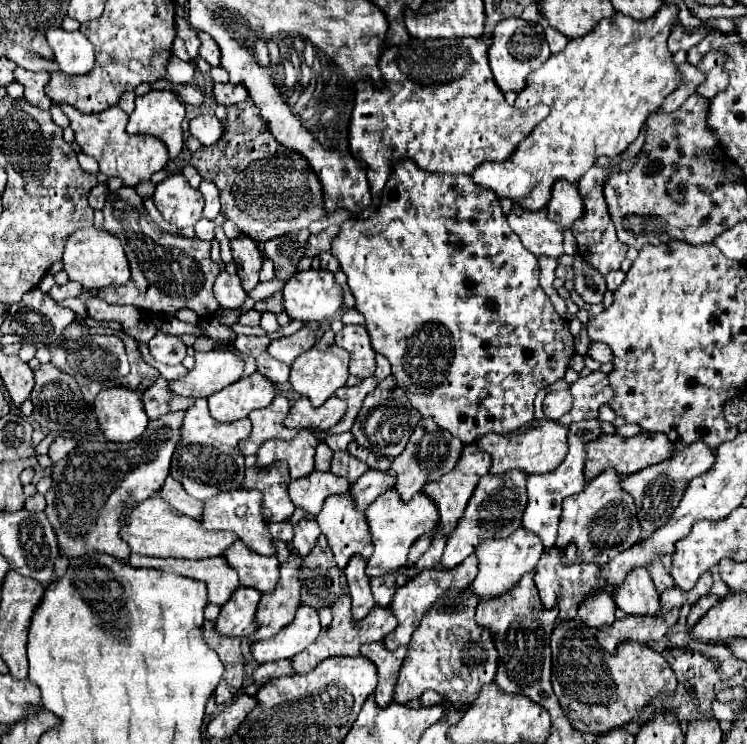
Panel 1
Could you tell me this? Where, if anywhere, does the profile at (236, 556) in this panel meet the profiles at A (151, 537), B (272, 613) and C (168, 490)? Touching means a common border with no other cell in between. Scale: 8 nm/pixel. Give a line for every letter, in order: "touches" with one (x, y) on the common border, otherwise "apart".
A: touches (229, 546)
B: touches (277, 581)
C: apart

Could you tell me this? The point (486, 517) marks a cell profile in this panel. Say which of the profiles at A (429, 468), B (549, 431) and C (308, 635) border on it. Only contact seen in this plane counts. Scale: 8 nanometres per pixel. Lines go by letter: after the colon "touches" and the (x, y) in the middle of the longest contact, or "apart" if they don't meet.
A: apart
B: touches (508, 470)
C: apart

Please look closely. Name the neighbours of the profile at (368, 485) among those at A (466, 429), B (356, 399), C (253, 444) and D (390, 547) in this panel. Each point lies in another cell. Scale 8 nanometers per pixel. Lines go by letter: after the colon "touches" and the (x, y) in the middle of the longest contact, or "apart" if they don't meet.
A: apart
B: apart
C: apart
D: touches (377, 497)

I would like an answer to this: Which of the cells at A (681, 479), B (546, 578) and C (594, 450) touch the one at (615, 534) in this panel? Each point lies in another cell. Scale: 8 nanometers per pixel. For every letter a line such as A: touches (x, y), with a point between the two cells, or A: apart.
A: touches (635, 504)
B: touches (577, 554)
C: touches (604, 471)

